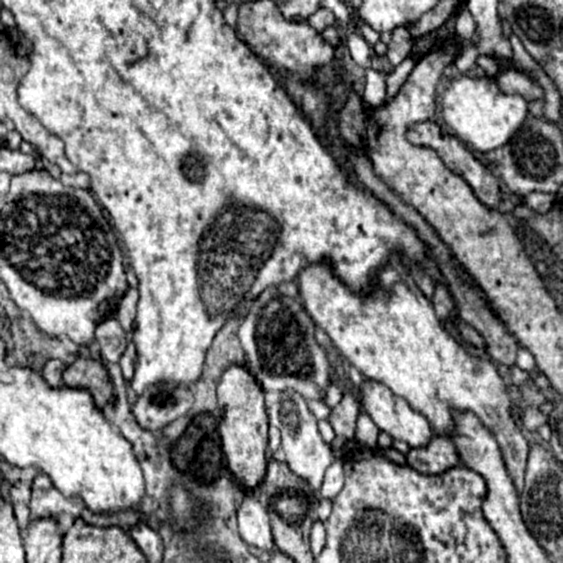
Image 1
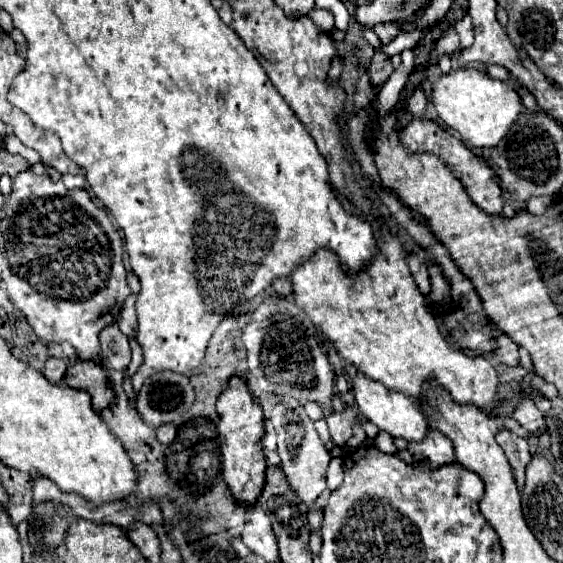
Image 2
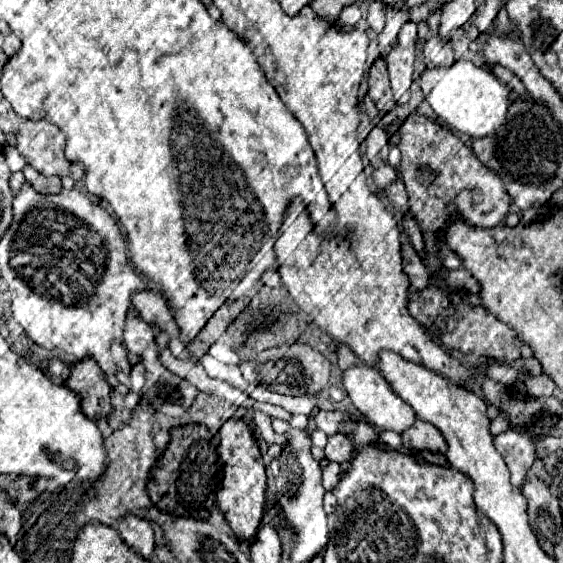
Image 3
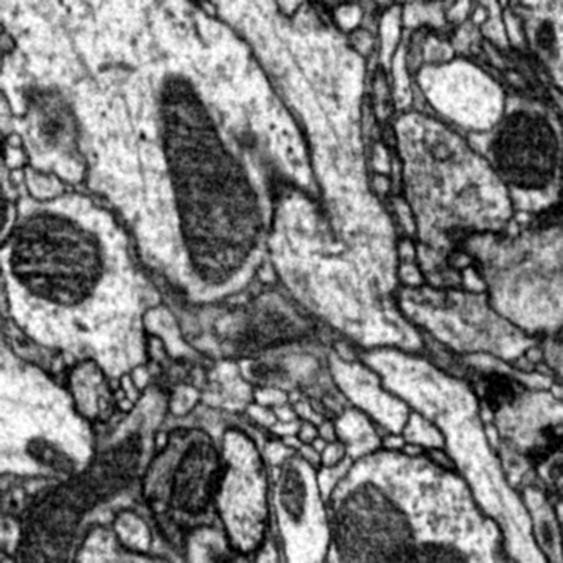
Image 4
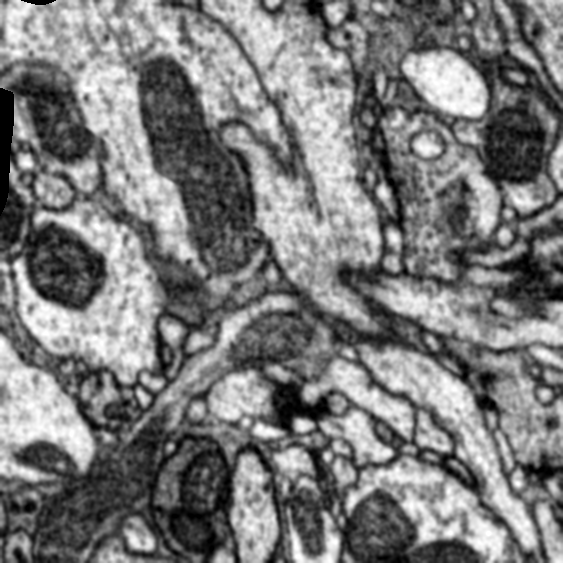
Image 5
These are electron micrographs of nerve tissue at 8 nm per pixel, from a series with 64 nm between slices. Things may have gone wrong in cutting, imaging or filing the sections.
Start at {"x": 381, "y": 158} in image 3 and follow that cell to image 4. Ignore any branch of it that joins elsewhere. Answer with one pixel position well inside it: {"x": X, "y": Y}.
{"x": 381, "y": 156}

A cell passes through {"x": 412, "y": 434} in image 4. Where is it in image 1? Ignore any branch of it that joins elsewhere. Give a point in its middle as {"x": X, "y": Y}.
{"x": 437, "y": 458}

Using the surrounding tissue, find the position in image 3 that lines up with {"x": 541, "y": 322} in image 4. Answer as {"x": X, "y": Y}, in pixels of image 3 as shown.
{"x": 541, "y": 322}

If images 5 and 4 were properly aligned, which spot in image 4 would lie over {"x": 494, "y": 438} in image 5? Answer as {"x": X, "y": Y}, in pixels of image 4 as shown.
{"x": 483, "y": 432}

